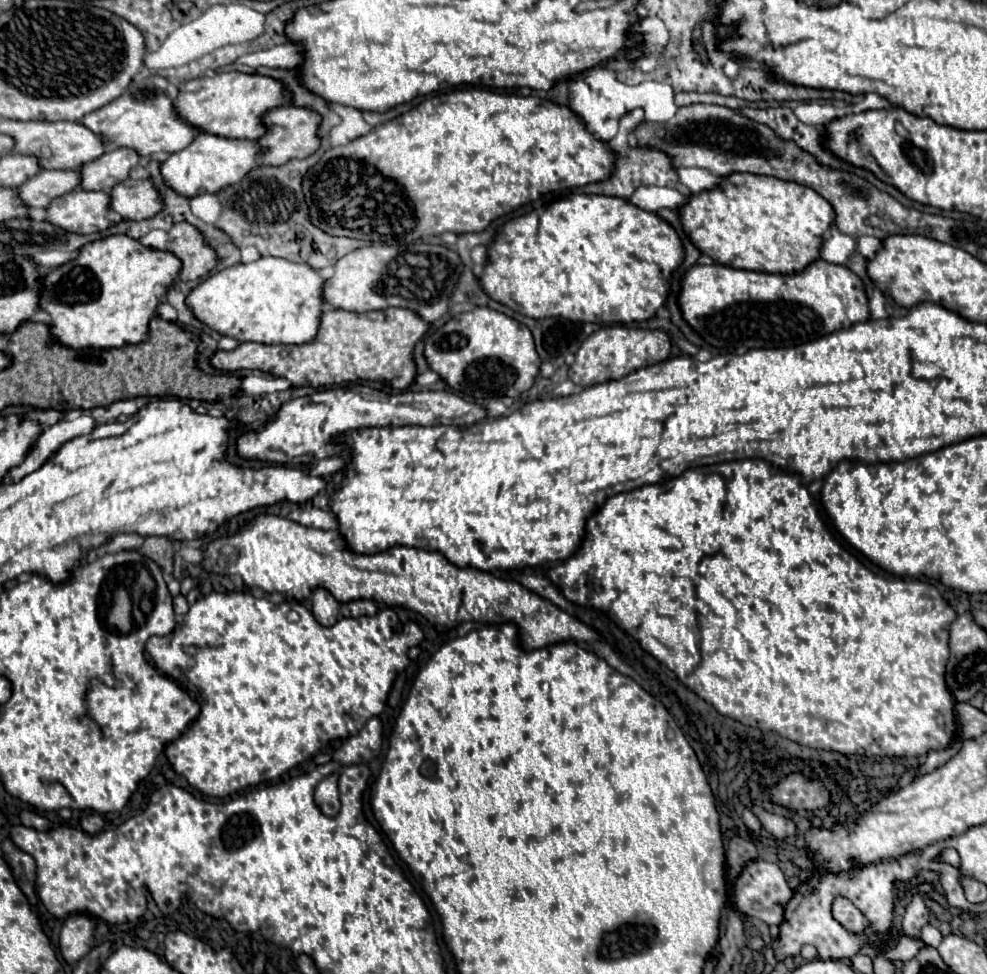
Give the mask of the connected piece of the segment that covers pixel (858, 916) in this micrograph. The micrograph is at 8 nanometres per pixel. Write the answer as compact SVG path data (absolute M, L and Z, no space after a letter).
M836 895L832 903L832 917L854 935L862 933L868 927L868 919L864 919L864 915L856 909L856 905L842 895Z

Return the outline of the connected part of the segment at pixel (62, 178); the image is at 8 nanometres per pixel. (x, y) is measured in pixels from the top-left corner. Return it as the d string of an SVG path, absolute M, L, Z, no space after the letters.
M40 171L14 191L30 207L46 207L54 197L70 193L78 187L80 175L76 171Z

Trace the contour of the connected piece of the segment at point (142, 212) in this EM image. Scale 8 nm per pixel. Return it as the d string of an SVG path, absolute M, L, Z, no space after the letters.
M126 179L110 191L110 211L130 221L142 221L162 209L162 197L150 179Z

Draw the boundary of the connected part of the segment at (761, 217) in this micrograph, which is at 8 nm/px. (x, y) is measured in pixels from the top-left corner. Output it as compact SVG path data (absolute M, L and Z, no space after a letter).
M732 173L702 193L692 193L680 209L680 223L694 247L720 265L798 273L820 257L822 233L832 227L834 209L810 187L754 173Z

